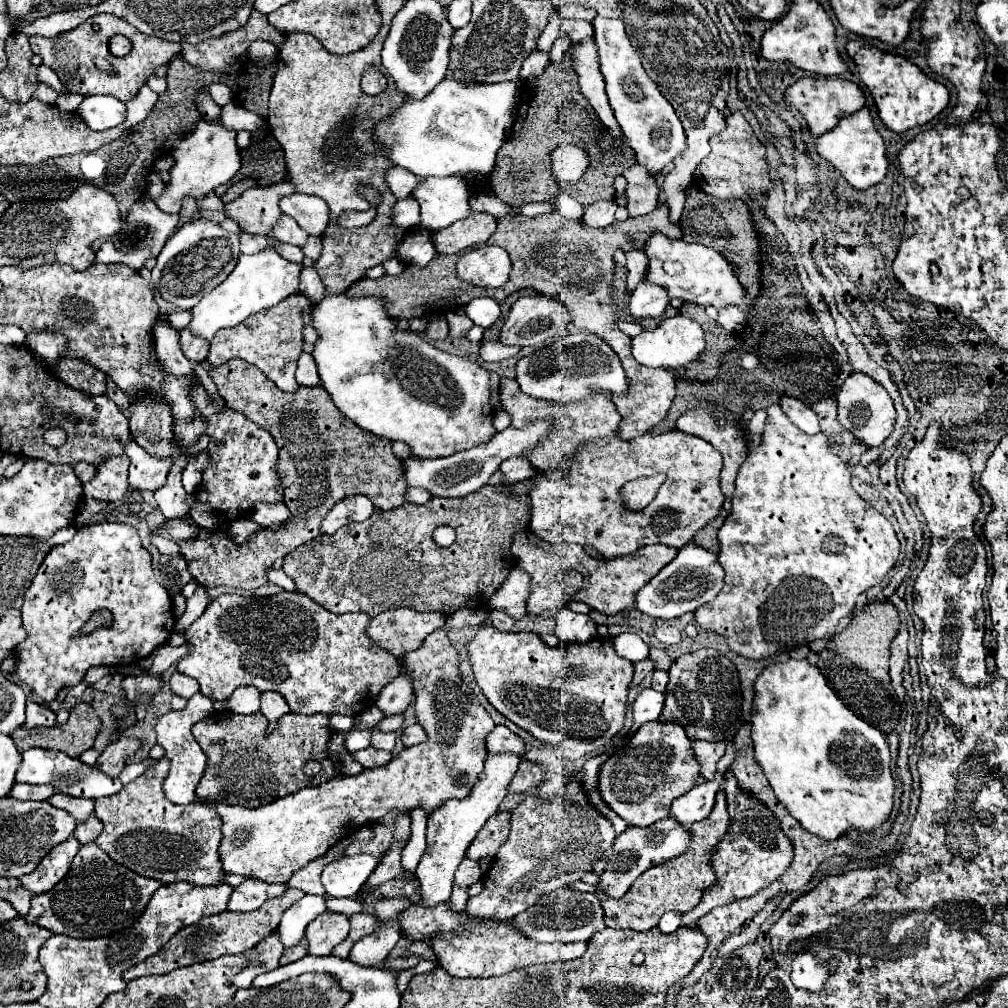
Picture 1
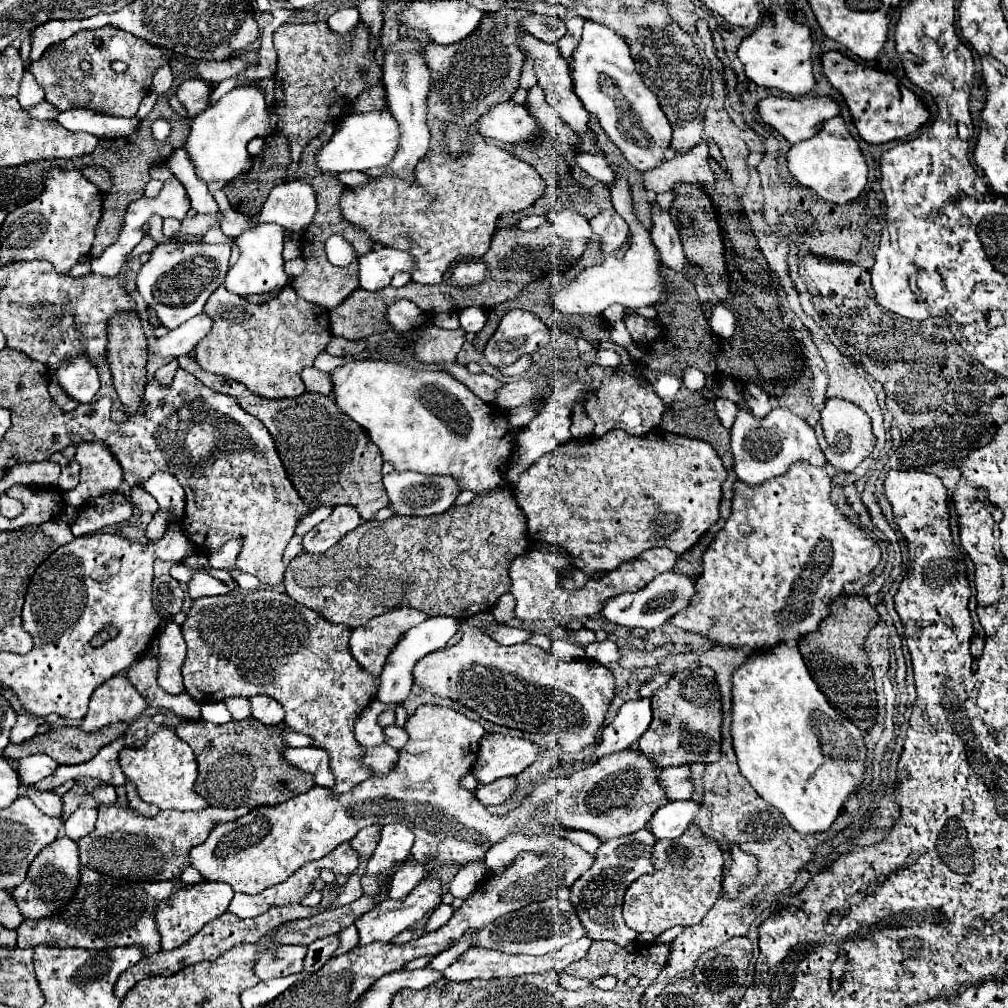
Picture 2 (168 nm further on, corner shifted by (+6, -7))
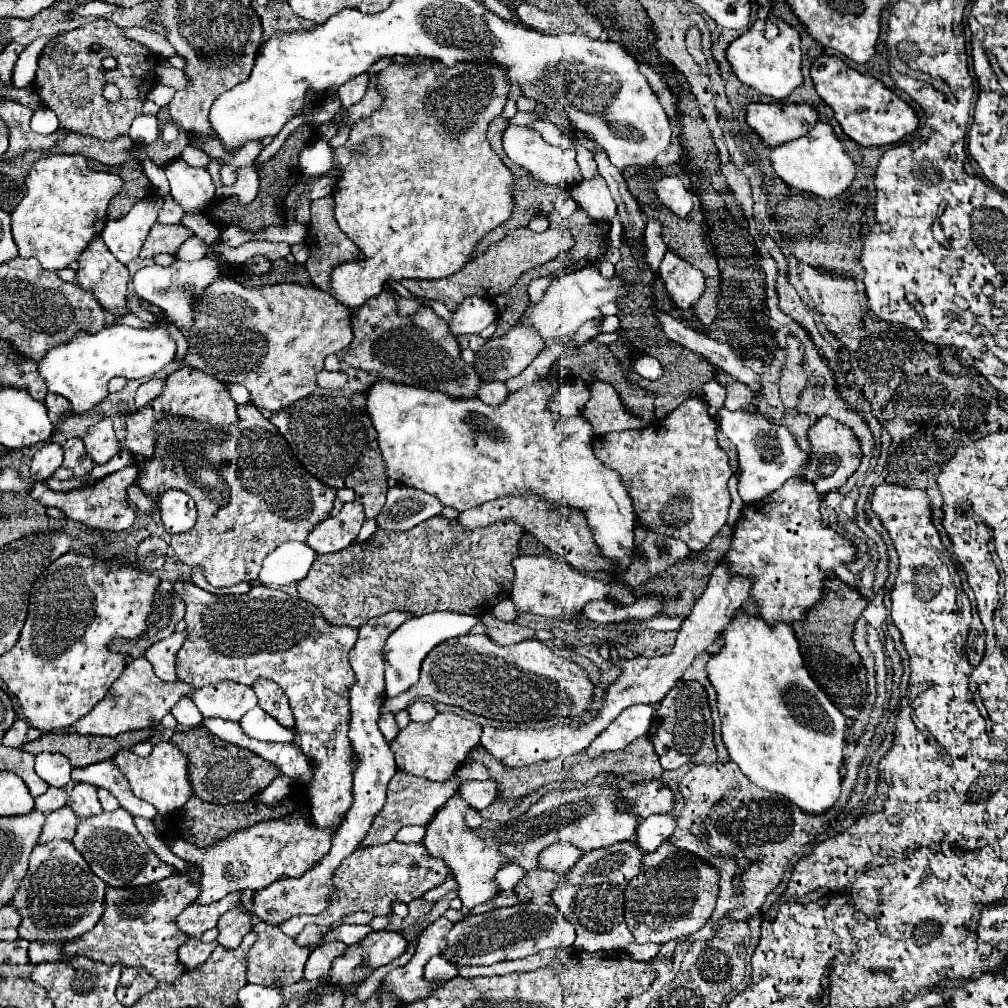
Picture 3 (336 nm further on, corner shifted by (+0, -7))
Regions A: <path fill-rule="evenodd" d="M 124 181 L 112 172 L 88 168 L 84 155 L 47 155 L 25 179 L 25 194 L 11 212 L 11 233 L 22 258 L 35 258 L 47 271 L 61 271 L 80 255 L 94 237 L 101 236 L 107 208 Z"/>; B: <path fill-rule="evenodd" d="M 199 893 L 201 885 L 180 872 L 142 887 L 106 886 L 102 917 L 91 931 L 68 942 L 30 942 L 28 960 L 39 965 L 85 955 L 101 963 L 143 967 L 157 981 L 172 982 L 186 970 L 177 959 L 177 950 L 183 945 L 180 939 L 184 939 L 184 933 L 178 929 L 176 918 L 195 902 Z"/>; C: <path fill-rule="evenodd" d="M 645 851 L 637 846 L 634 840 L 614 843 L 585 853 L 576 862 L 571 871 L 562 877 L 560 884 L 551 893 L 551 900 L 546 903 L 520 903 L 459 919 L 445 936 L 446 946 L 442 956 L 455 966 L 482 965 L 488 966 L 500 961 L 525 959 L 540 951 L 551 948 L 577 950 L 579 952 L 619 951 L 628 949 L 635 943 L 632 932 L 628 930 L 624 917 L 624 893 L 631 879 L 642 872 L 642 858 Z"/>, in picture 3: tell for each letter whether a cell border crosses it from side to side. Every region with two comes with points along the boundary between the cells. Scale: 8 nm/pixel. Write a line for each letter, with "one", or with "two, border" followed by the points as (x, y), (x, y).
A: one
B: one
C: two, border (552, 900), (556, 909), (575, 930), (573, 947)

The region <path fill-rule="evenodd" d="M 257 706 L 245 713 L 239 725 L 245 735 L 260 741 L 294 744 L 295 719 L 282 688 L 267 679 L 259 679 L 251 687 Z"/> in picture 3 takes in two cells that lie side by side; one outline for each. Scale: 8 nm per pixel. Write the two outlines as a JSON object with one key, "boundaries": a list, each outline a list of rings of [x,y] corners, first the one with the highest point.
{"boundaries":[[[[259,679],[251,687],[257,698],[257,706],[266,711],[284,727],[295,726],[289,701],[282,688],[267,679]]],[[[258,706],[245,713],[239,725],[244,734],[252,739],[289,744],[294,744],[295,741],[295,726],[288,728],[280,725],[274,717]]]]}

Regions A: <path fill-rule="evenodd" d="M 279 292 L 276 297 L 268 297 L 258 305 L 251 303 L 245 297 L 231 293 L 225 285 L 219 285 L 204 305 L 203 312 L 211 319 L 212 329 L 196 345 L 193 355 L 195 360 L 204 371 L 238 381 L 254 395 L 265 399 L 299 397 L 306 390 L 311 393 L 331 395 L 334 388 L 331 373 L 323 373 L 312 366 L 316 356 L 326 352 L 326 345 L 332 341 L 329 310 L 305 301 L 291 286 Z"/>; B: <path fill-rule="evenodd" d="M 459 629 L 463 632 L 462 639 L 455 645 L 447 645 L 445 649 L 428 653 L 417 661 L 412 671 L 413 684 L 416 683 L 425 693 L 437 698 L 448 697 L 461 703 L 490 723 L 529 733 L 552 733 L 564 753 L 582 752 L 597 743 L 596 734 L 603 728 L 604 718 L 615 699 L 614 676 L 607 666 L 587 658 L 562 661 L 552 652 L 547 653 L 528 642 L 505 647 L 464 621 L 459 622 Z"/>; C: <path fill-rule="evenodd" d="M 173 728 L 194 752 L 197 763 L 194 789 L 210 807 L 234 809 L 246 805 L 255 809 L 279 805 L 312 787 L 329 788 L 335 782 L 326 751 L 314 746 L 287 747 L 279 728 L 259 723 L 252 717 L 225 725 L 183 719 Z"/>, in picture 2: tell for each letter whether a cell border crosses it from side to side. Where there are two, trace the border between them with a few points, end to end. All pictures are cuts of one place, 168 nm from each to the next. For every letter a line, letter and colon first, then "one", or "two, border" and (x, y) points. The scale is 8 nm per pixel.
A: two, border (311, 366), (306, 366), (300, 372), (301, 380), (307, 389)
B: one
C: two, border (286, 747), (279, 754), (291, 766), (307, 772), (315, 785)

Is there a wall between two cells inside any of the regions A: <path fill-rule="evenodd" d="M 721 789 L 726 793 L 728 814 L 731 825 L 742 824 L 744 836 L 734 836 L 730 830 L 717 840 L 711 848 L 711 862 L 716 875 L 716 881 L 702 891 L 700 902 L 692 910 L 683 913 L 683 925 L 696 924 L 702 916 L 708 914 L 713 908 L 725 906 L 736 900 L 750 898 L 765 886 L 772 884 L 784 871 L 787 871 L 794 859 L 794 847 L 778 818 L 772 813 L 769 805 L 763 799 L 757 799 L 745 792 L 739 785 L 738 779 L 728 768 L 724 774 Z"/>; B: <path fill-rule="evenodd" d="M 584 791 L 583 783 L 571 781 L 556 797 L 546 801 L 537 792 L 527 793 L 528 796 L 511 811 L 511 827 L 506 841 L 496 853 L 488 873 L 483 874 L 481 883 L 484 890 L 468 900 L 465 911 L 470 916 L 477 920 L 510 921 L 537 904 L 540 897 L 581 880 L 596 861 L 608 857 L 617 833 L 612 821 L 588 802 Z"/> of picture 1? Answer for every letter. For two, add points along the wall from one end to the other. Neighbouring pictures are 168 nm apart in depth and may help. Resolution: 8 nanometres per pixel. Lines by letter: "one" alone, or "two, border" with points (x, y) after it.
A: one
B: one

